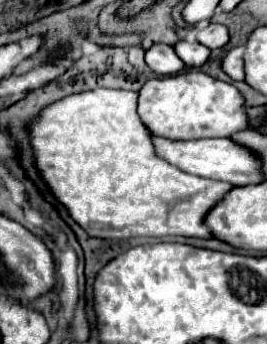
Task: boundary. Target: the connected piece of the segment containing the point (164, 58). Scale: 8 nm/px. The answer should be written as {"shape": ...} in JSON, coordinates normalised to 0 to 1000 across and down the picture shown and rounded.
{"shape":[[[584,125],[547,148],[547,183],[592,218],[659,218],[689,195],[659,148],[622,125]]]}

